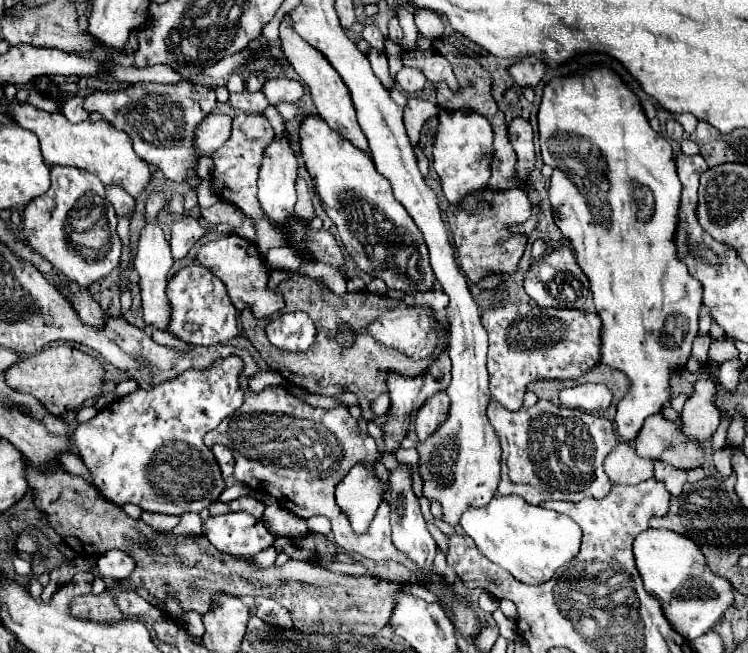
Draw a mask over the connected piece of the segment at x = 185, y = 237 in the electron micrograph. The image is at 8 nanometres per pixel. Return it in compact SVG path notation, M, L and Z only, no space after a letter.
M182 218L180 222L174 222L172 234L170 234L170 246L174 260L180 260L188 254L188 250L194 246L194 242L204 236L206 230L202 230L196 222L196 218Z

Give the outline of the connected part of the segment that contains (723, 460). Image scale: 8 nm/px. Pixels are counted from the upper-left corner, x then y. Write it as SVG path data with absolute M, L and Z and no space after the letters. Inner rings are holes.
M722 448L718 450L714 456L712 456L712 462L714 462L714 468L718 472L718 476L722 480L726 480L730 474L732 474L732 462L730 462L730 450L728 448Z

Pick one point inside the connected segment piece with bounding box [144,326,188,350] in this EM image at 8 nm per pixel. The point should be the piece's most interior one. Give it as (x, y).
(156, 334)

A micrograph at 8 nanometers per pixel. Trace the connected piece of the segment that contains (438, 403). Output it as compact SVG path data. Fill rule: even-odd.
M442 390L430 396L416 414L414 426L416 426L418 440L424 442L432 432L436 432L436 428L444 422L444 416L448 416L448 396Z

